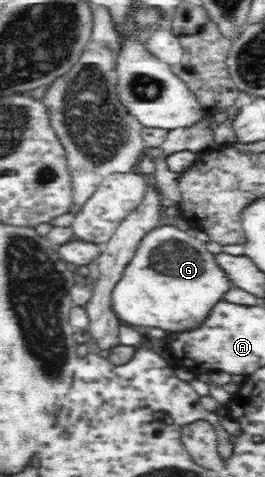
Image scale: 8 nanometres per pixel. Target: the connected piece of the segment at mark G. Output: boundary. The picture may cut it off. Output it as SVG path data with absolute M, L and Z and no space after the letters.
M159 224L144 233L131 259L124 265L122 277L111 290L110 308L120 322L139 330L159 327L173 333L198 326L211 306L221 300L223 292L230 287L225 272L217 265L214 255L207 251L206 243L196 239L192 232L183 232L173 225Z

